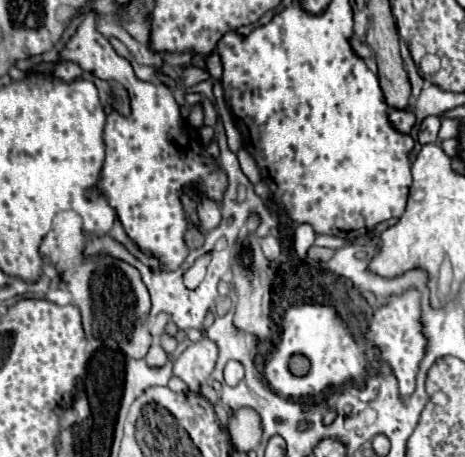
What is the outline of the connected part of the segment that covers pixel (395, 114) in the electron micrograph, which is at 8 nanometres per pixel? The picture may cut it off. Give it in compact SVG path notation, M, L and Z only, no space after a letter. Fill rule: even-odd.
M390 109L388 111L388 119L392 123L392 127L404 135L410 133L412 125L414 125L414 115L408 113L408 111L396 111L396 109Z

